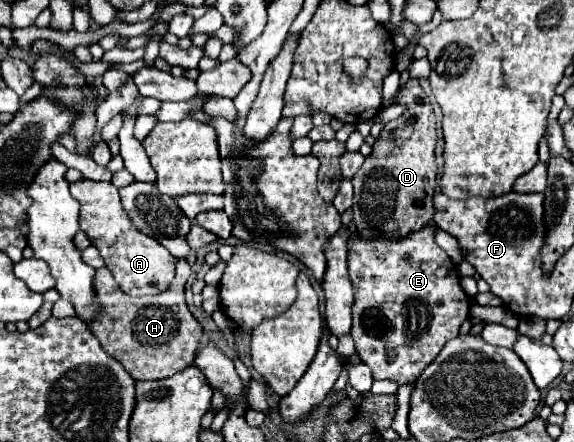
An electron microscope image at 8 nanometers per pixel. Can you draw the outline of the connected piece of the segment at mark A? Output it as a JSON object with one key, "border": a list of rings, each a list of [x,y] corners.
{"border":[[[78,180],[70,184],[72,196],[80,202],[80,228],[88,234],[90,242],[100,250],[100,256],[106,262],[106,268],[114,274],[120,290],[128,296],[148,296],[164,292],[174,278],[176,258],[168,254],[156,238],[140,232],[126,212],[120,206],[118,188],[112,182],[94,182],[94,180]]]}

